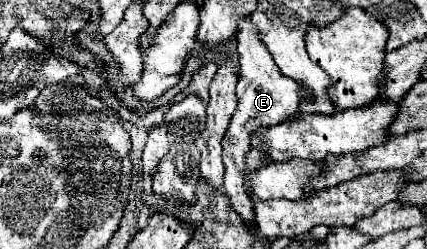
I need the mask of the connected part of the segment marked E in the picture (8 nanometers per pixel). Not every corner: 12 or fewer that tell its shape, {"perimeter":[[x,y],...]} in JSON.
{"perimeter":[[247,17],[237,31],[239,107],[223,137],[223,187],[255,229],[243,187],[251,133],[299,113],[285,77]]}

